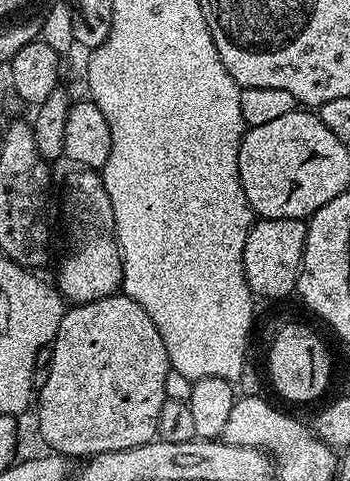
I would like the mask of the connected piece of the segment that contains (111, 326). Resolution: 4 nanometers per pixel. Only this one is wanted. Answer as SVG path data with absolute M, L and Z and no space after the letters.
M123 292L103 300L70 305L51 347L54 355L46 374L47 384L35 394L38 432L50 451L76 460L84 454L96 456L135 448L157 438L159 411L166 400L163 383L171 367L163 336L159 336L159 328L155 328L142 306Z

